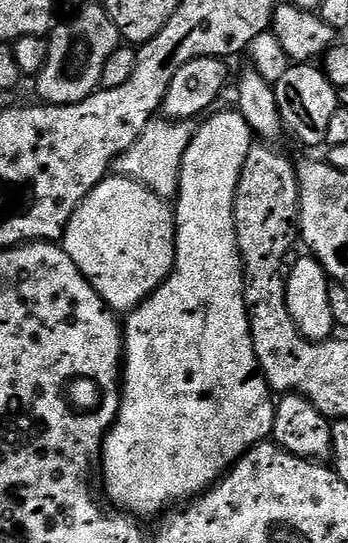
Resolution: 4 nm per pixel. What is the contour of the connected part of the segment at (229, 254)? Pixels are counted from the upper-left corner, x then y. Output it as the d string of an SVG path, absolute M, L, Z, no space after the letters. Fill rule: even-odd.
M238 109L223 110L220 114L212 113L207 123L196 129L191 137L189 148L181 160L179 176L179 193L173 202L175 216L175 263L171 274L162 282L137 309L126 315L123 332L123 356L121 359L121 393L119 395L119 415L107 431L101 447L103 458L103 490L112 502L112 507L140 519L151 518L154 514L162 515L174 502L178 504L194 500L204 492L212 489L215 483L243 458L254 446L271 438L271 429L275 419L276 399L259 369L259 361L251 339L251 316L243 295L243 256L237 244L235 231L235 193L241 180L241 168L245 156L249 156L253 145L253 135L249 124L239 115Z

